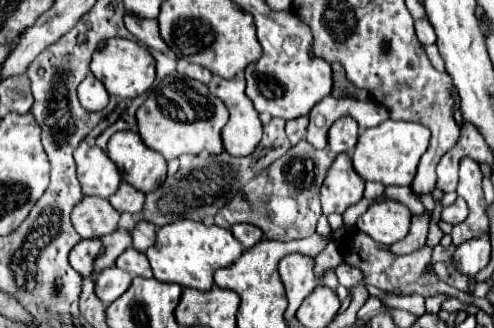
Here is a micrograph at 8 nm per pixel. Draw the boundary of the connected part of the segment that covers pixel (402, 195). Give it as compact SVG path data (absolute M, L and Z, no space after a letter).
M388 186L386 187L386 195L390 199L396 199L396 201L404 203L410 209L412 215L422 215L422 203L410 186Z

